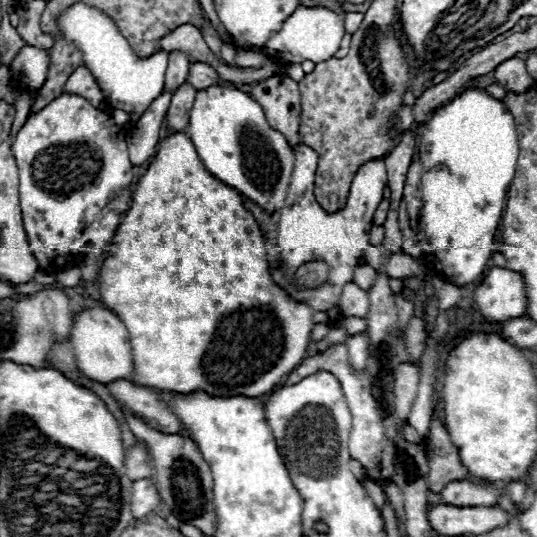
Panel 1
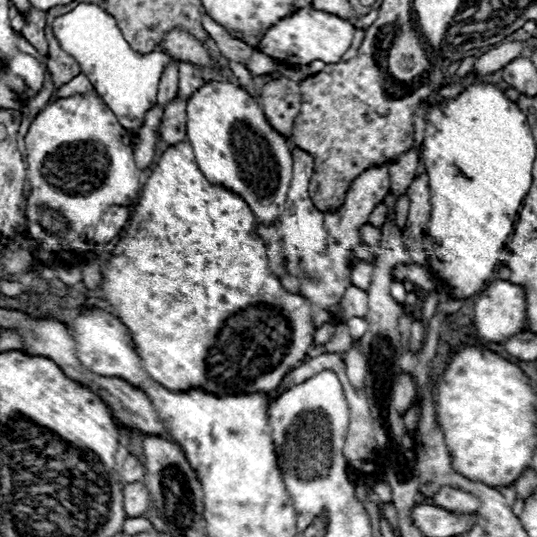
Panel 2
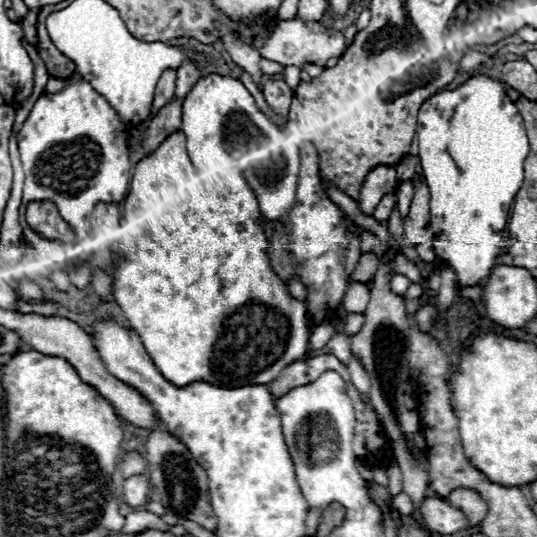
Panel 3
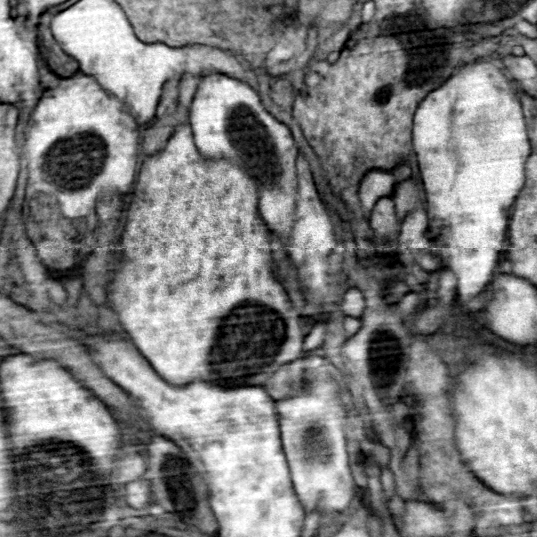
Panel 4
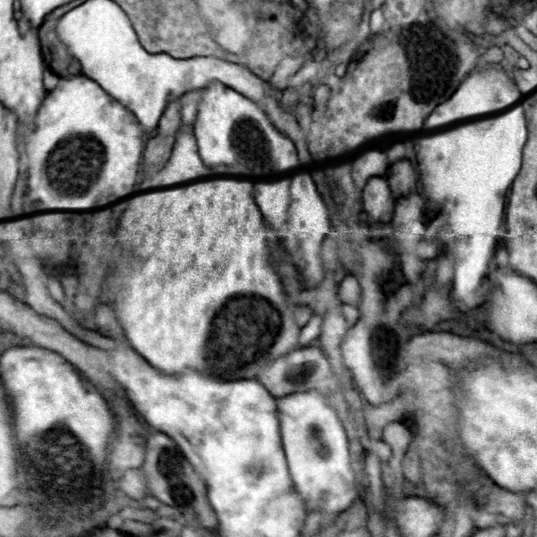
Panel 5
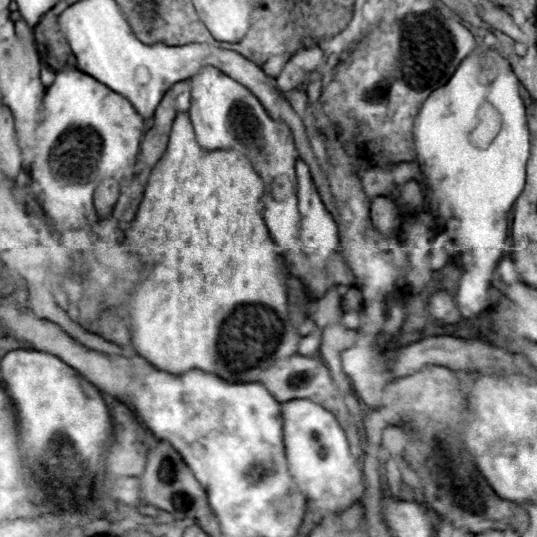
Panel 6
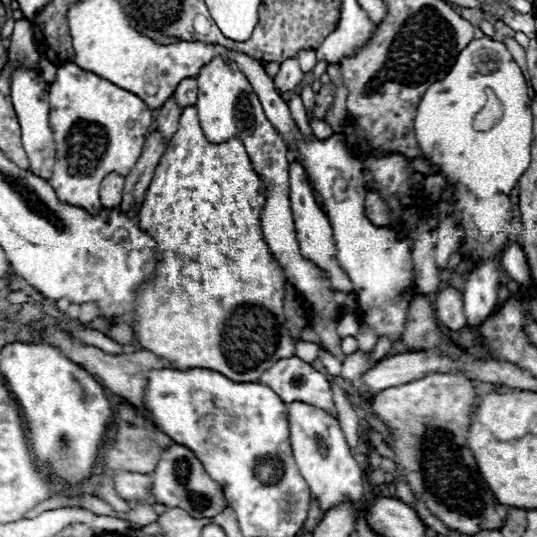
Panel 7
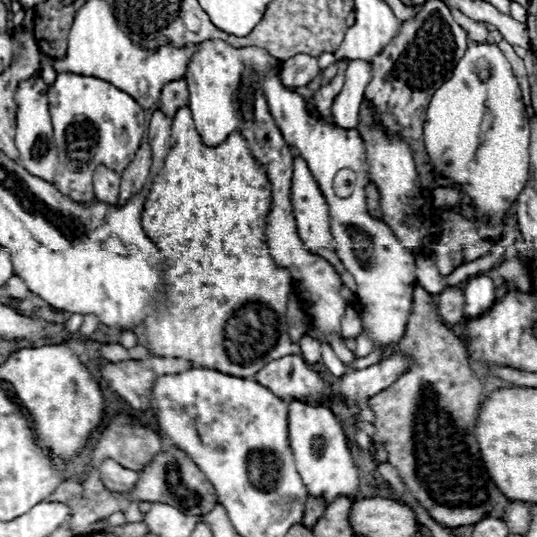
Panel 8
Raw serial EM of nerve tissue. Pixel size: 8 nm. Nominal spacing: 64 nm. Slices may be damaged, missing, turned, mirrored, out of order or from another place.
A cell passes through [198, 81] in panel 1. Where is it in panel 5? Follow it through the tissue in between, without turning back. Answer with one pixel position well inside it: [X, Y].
[190, 102]

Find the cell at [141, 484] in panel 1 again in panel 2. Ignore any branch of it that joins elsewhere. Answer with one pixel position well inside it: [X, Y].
[137, 498]

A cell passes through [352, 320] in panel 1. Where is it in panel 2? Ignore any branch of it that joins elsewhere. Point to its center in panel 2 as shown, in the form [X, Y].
[357, 326]

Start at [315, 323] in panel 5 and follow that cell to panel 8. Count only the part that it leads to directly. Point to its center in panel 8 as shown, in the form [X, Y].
[310, 349]

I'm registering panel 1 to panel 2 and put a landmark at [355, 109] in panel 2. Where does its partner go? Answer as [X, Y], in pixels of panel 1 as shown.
[350, 107]

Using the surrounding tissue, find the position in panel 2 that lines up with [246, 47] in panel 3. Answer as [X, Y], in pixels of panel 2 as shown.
[247, 48]

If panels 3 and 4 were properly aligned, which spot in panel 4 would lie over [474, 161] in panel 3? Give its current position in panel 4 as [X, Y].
[472, 159]

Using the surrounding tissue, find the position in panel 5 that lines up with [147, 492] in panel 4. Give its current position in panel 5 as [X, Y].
[146, 484]

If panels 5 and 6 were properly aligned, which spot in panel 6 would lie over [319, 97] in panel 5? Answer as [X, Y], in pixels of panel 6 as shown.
[312, 84]

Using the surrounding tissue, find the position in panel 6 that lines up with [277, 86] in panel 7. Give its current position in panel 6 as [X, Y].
[279, 86]

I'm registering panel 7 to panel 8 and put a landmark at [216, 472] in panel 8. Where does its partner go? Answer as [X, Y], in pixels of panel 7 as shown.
[225, 474]

